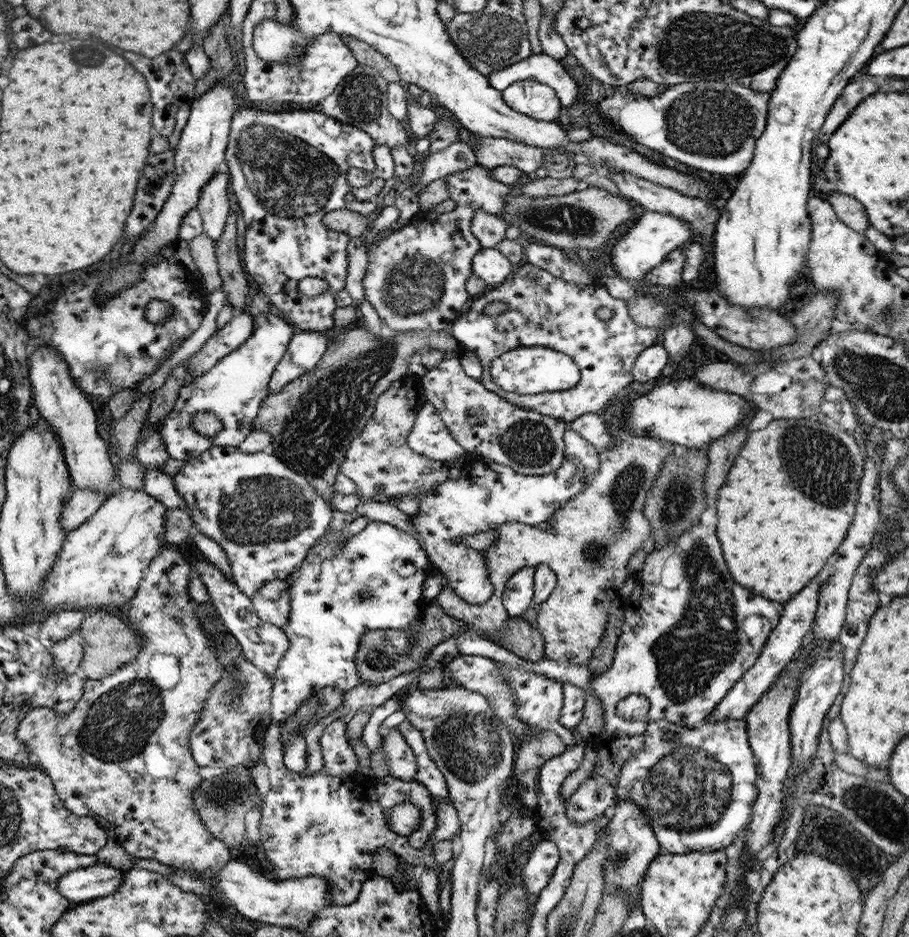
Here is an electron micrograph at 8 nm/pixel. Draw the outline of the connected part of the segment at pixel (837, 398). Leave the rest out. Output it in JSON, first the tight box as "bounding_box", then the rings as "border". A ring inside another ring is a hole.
{"bounding_box":[821,383,858,432],"border":[[[828,383],[824,391],[824,400],[821,402],[821,412],[846,428],[846,432],[854,432],[858,426],[858,417],[854,415],[854,406],[847,399],[841,388]]]}

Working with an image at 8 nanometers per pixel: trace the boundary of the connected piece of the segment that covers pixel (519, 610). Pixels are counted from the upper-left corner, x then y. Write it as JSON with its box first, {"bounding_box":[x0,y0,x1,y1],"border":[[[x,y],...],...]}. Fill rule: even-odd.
{"bounding_box":[503,567,534,618],"border":[[[524,567],[507,581],[503,603],[510,617],[522,618],[534,598],[534,567]]]}

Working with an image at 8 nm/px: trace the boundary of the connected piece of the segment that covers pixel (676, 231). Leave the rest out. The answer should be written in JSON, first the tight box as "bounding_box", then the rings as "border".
{"bounding_box":[609,212,696,278],"border":[[[662,212],[644,213],[640,218],[636,219],[632,227],[612,246],[610,250],[609,262],[623,278],[642,278],[648,274],[655,266],[664,262],[666,256],[675,248],[683,248],[696,242],[695,234],[691,231],[690,225],[681,218],[676,218],[671,214]]]}

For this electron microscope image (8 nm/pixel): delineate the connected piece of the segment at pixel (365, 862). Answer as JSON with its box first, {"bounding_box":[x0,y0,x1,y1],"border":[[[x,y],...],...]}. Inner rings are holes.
{"bounding_box":[260,720,461,907],"border":[[[272,720],[261,738],[263,745],[263,761],[269,768],[271,790],[264,796],[262,806],[262,818],[260,820],[260,842],[270,864],[274,866],[274,874],[278,876],[276,880],[302,879],[307,876],[319,876],[329,880],[332,884],[331,891],[333,899],[331,905],[343,907],[352,904],[360,895],[364,882],[374,877],[373,870],[374,852],[378,848],[385,847],[392,853],[402,857],[404,861],[418,866],[427,866],[435,869],[438,864],[434,860],[434,844],[453,840],[456,841],[461,829],[457,811],[451,802],[446,799],[434,797],[434,809],[436,809],[436,826],[431,832],[430,840],[424,848],[414,848],[409,844],[407,837],[400,837],[384,822],[384,811],[378,804],[376,795],[376,781],[374,779],[354,779],[352,777],[328,776],[326,769],[306,776],[304,773],[293,773],[283,760],[284,746],[281,744],[282,722]]]}

